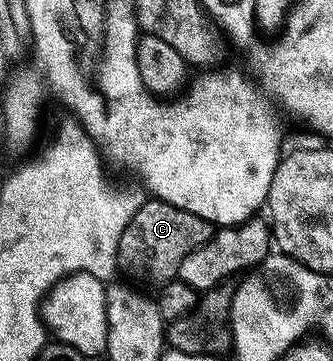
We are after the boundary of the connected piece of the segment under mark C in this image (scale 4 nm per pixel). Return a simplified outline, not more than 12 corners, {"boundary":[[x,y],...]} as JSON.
{"boundary":[[148,198],[115,261],[162,285],[213,234],[213,224]]}

